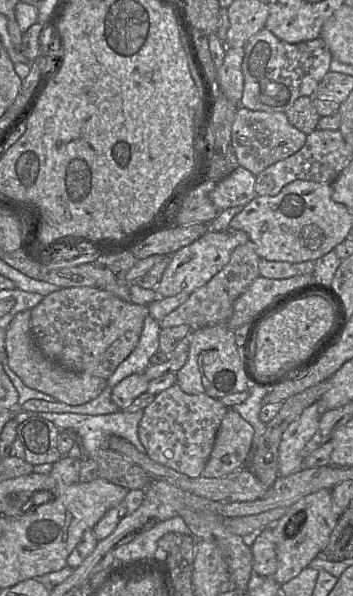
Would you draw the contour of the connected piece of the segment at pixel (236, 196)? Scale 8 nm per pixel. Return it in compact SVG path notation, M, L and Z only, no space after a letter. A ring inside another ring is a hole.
M238 166L231 174L217 182L210 193L210 200L220 211L234 206L245 206L258 196L255 182L256 176L251 171Z

